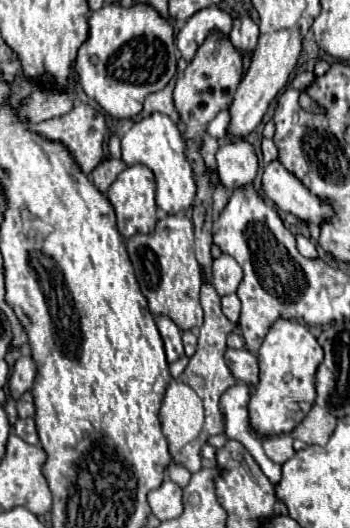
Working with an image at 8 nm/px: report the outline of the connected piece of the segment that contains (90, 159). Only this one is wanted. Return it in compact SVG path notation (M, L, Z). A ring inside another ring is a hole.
M78 103L70 113L62 115L62 117L54 117L54 119L46 119L40 123L34 123L30 127L32 131L52 139L52 141L62 141L70 153L74 155L74 159L78 161L78 165L82 167L82 171L88 175L104 157L104 133L106 133L106 119L100 111L96 111L94 107L86 105L86 103Z

